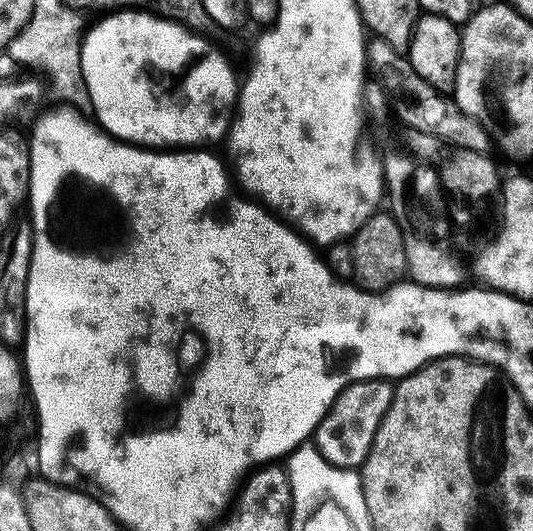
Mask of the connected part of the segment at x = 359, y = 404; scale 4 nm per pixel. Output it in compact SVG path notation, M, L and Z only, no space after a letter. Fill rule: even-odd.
M365 378L359 382L350 382L342 389L312 435L313 445L317 446L324 460L346 470L361 467L393 395L394 386L385 378Z

